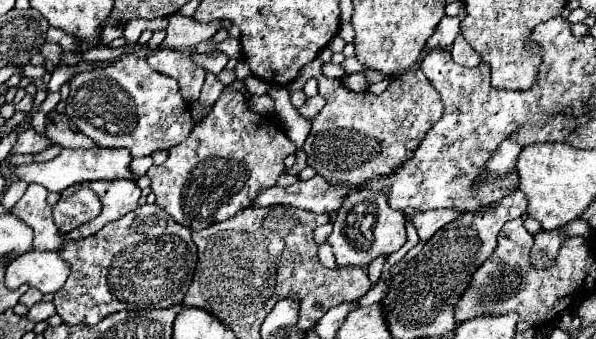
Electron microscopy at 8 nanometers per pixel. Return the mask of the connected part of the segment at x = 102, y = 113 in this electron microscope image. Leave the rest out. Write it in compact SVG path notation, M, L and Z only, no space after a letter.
M120 55L108 67L74 75L70 81L70 95L66 99L66 115L98 147L126 147L134 157L150 155L156 149L170 149L182 143L194 127L188 103L180 95L178 81L150 69L146 59L138 55Z

